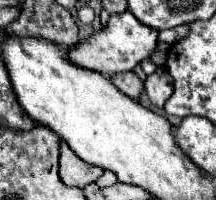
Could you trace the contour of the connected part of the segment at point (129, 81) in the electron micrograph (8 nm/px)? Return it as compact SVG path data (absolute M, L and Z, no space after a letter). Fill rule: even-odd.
M120 72L120 74L112 76L110 80L114 82L114 86L116 86L120 92L124 92L126 96L130 96L130 98L134 98L134 100L138 98L138 94L140 94L142 88L144 88L142 80L140 80L134 72Z

